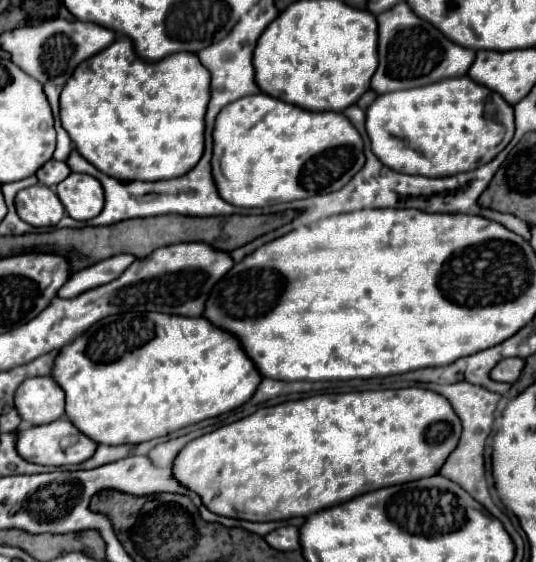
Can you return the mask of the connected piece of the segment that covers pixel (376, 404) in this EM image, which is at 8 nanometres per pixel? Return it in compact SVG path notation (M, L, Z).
M409 387L409 389L389 389L389 391L363 391L363 393L341 393L339 397L337 395L313 395L307 399L281 403L281 405L275 405L269 409L259 409L245 419L239 419L239 421L225 425L213 433L193 439L177 455L177 463L173 465L173 473L185 487L199 493L205 507L217 515L227 515L227 517L235 517L235 519L247 519L247 521L283 521L289 517L307 517L315 511L333 507L337 503L345 503L345 501L349 501L357 495L363 495L367 491L375 491L381 487L399 485L399 483L407 483L407 481L435 475L435 473L439 473L441 465L447 461L447 457L457 447L459 437L461 437L459 415L455 413L451 403L443 395L429 391L429 389Z

